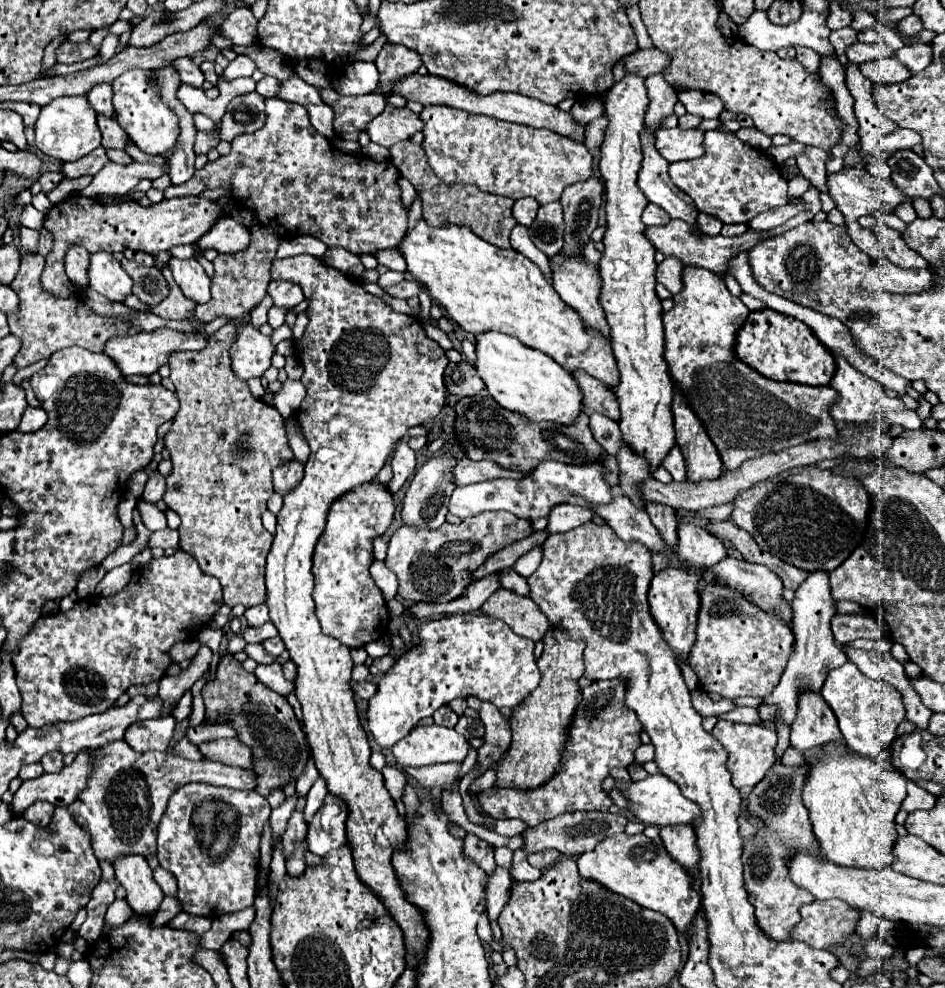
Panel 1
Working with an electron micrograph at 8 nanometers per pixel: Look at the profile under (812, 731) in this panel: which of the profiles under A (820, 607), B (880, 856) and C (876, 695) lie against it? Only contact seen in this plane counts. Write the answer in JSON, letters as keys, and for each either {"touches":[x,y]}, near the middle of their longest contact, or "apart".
{"A":{"touches":[798,700]},"B":{"touches":[832,742]},"C":{"touches":[833,714]}}

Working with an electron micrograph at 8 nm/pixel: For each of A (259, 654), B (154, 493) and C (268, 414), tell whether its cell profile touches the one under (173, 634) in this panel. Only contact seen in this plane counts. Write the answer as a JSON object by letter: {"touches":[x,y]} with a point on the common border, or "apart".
{"A":"apart","B":"apart","C":{"touches":[206,572]}}

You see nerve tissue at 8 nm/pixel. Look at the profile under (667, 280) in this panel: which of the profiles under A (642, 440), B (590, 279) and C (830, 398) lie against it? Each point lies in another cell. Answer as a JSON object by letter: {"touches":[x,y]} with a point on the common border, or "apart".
{"A":{"touches":[655,274]},"B":"apart","C":{"touches":[682,283]}}

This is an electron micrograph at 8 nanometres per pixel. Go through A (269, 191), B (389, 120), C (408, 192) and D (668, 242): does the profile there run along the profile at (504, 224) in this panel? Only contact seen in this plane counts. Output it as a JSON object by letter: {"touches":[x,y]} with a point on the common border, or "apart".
{"A":{"touches":[395,166]},"B":{"touches":[399,142]},"C":{"touches":[410,183]},"D":"apart"}

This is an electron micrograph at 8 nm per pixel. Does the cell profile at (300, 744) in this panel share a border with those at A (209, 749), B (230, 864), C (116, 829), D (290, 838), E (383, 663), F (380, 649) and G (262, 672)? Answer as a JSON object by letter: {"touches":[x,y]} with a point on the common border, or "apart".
{"A":{"touches":[248,747]},"B":{"touches":[259,793]},"C":{"touches":[255,777]},"D":"apart","E":"apart","F":"apart","G":{"touches":[268,686]}}

